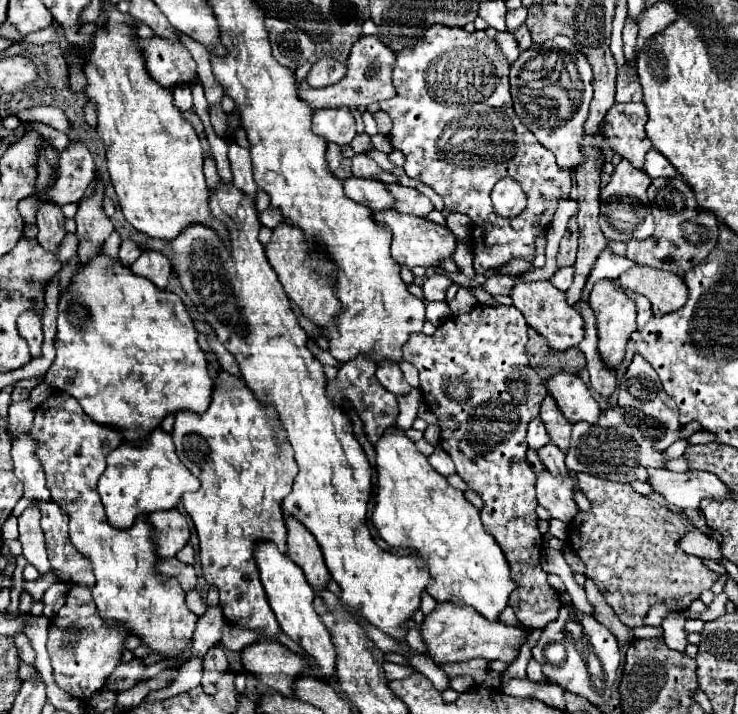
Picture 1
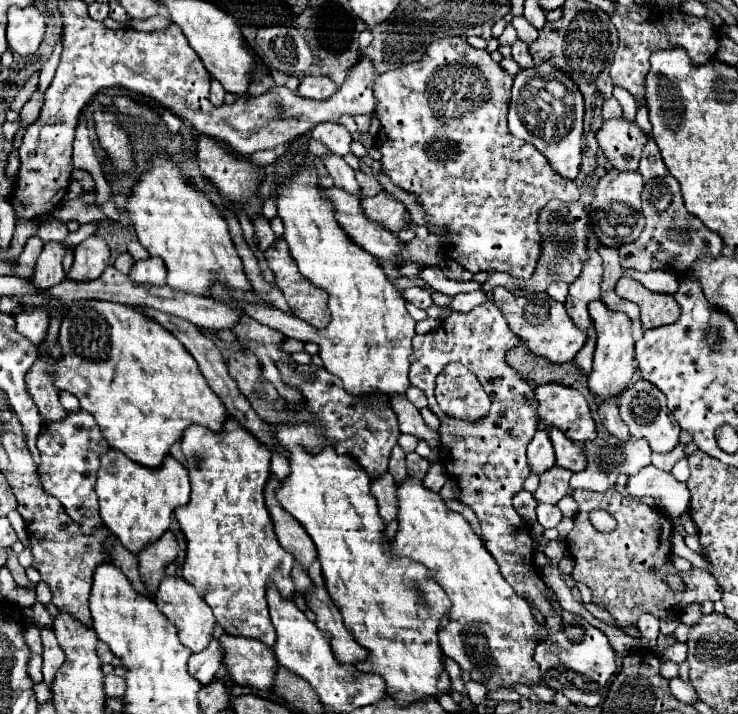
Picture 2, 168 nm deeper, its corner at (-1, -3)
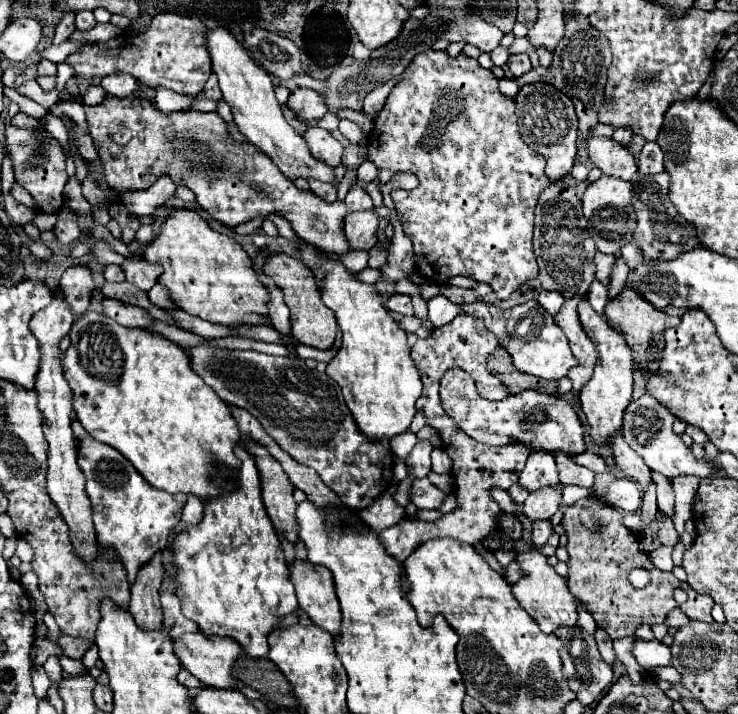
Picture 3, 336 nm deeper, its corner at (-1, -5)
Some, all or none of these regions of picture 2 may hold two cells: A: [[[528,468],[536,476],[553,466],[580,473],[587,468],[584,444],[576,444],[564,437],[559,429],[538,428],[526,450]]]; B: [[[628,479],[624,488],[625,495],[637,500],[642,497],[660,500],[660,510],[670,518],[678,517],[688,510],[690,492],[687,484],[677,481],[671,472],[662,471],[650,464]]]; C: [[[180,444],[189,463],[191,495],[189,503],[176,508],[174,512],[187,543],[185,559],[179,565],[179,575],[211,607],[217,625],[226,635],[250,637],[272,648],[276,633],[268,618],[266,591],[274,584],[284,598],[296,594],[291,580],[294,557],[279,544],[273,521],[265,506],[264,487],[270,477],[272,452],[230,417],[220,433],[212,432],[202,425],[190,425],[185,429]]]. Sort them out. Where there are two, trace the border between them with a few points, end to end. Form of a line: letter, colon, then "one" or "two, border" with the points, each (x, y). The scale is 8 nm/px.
A: two, border (548, 430), (553, 448), (556, 465)
B: one
C: one

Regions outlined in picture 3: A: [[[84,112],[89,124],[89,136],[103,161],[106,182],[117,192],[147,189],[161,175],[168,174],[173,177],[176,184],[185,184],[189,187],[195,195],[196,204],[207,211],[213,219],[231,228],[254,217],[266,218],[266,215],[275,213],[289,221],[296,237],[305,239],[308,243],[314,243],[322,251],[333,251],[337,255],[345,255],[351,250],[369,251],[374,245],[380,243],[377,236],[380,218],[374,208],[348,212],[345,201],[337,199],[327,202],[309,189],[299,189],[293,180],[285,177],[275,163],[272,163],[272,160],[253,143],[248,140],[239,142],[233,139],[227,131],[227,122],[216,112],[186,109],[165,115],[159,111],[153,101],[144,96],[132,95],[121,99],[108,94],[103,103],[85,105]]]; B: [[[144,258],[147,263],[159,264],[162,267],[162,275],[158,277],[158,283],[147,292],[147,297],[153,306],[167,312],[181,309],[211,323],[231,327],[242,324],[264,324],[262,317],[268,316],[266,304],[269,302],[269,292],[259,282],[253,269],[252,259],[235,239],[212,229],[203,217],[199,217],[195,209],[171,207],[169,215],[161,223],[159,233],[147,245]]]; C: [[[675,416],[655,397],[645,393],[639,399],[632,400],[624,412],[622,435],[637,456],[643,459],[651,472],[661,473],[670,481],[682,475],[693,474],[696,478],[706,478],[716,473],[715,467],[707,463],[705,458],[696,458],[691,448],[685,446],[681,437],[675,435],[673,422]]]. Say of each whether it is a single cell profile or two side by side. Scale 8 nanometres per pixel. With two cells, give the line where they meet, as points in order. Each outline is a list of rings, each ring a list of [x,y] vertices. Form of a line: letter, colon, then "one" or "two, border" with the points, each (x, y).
A: two, border (348, 212), (343, 219), (343, 229), (352, 249)
B: two, border (158, 283), (167, 289), (167, 294), (171, 300), (180, 308)
C: one

